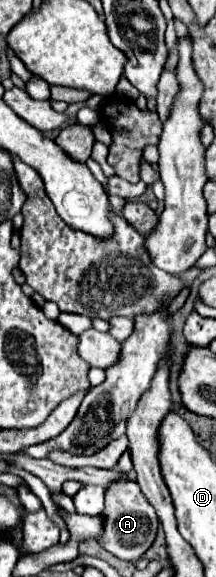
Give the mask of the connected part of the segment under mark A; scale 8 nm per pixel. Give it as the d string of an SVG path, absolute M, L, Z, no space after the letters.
M118 481L106 489L104 505L104 533L98 537L100 545L124 561L138 561L154 543L158 531L158 517L154 507L146 501L136 481Z

